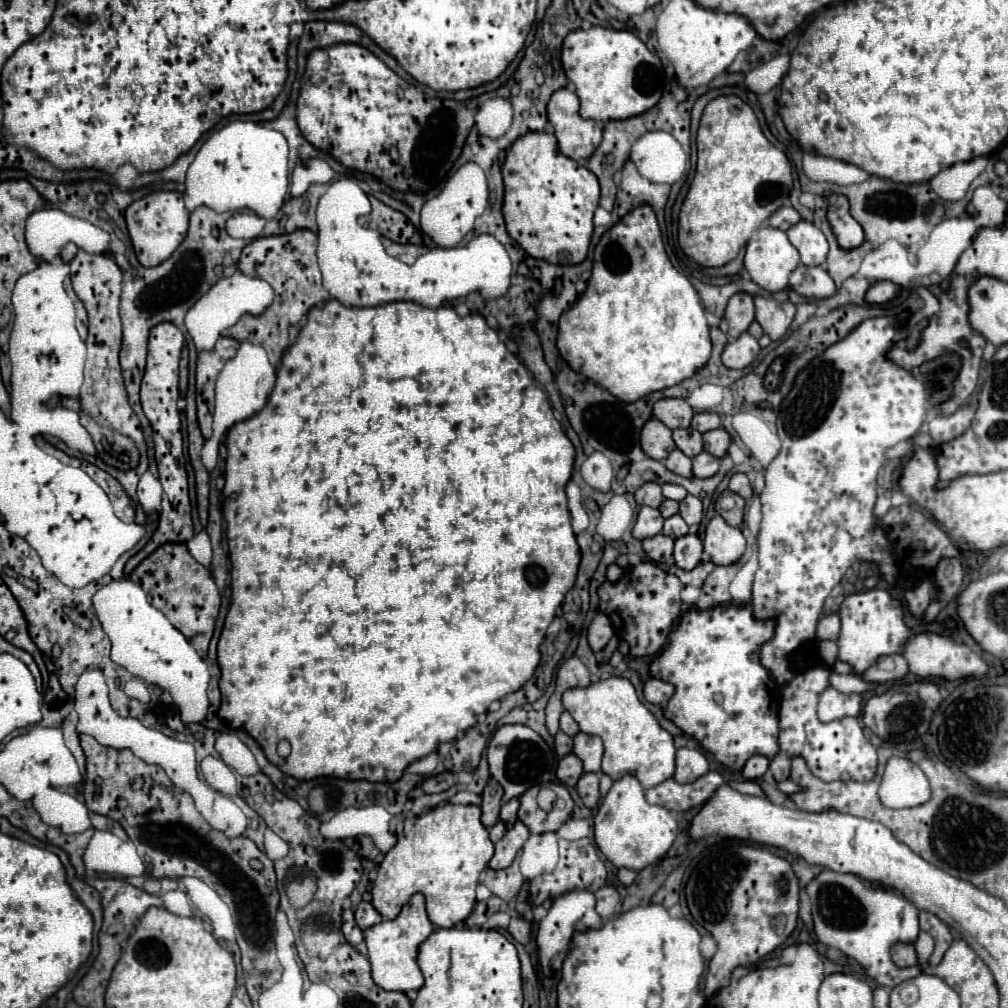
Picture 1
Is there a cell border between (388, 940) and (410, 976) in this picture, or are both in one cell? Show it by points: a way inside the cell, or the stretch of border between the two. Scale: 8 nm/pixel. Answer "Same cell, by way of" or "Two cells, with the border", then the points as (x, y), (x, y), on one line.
Same cell, by way of (404, 957)

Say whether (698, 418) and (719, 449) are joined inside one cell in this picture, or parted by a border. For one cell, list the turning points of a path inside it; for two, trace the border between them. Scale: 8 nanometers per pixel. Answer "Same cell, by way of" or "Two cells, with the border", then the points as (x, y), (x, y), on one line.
Two cells, with the border (702, 434), (712, 431), (713, 429), (718, 429), (719, 427), (722, 427)

